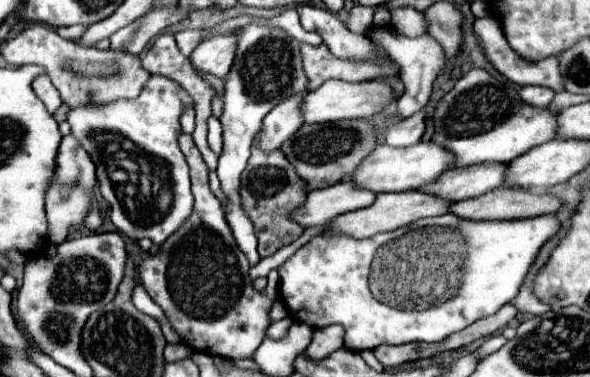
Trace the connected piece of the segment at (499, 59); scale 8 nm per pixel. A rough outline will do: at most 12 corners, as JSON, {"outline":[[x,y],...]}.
{"outline":[[494,18],[474,32],[488,60],[520,86],[562,92],[558,58],[530,62],[506,42]]}

